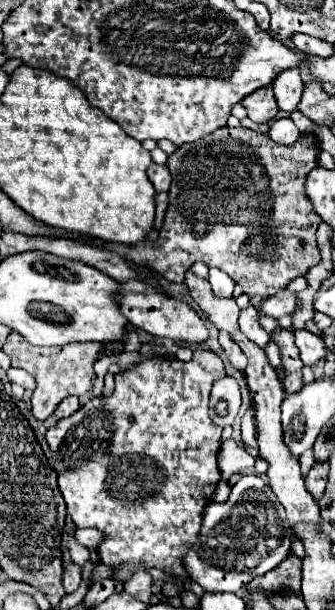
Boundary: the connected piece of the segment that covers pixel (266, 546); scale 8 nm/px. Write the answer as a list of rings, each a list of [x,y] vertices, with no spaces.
[[[242,475],[232,487],[226,503],[208,503],[204,525],[194,545],[188,549],[182,565],[190,579],[210,593],[238,593],[254,577],[278,567],[290,553],[294,533],[286,521],[282,503],[260,475]]]

